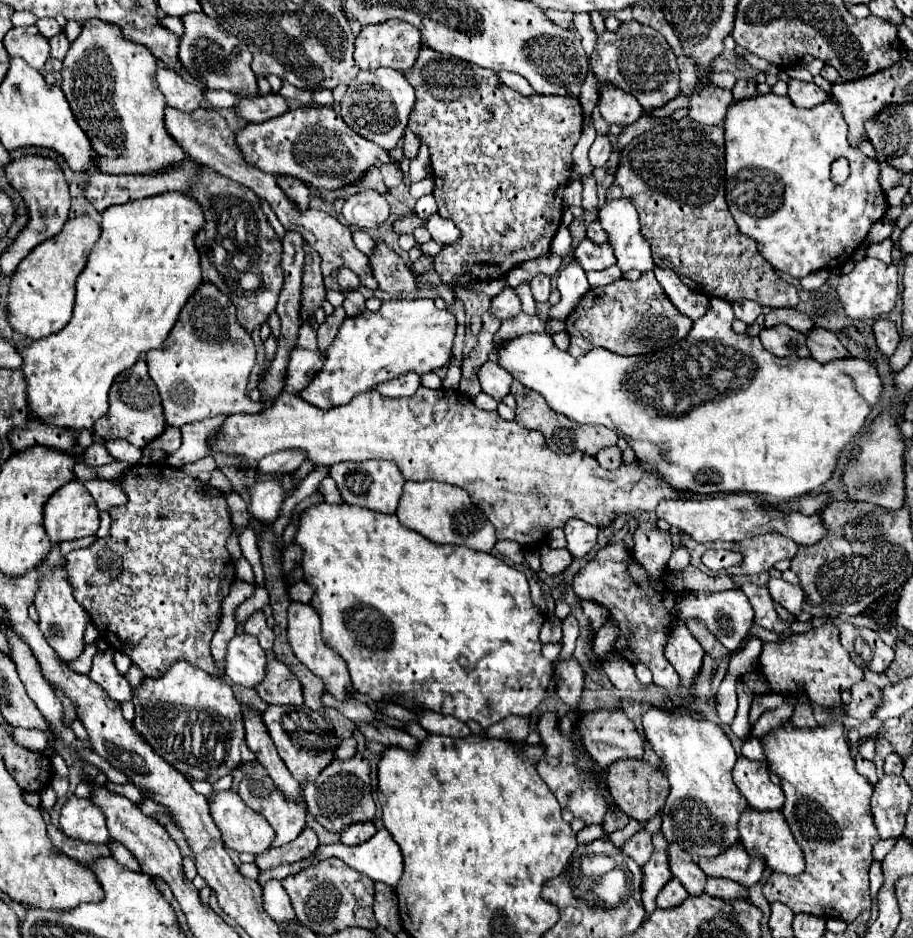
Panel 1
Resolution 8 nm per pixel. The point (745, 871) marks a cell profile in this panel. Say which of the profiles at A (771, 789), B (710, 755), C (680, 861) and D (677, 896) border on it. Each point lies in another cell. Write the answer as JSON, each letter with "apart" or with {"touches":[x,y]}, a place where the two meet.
{"A":"apart","B":{"touches":[720,853]},"C":{"touches":[701,869]},"D":"apart"}

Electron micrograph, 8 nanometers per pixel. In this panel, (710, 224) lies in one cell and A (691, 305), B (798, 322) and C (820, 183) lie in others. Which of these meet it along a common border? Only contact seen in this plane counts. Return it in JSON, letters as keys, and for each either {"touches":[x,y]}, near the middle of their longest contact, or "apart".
{"A":{"touches":[682,280]},"B":{"touches":[784,307]},"C":{"touches":[731,213]}}

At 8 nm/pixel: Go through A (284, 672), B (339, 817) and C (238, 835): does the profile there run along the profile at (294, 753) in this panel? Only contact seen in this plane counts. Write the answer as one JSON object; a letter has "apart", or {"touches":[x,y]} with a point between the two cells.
{"A":{"touches":[286,705]},"B":{"touches":[319,773]},"C":"apart"}

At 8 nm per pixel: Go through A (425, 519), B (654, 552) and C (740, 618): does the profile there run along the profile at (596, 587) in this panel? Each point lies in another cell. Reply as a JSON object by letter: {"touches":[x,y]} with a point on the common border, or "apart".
{"A":"apart","B":{"touches":[643,569]},"C":{"touches":[699,591]}}

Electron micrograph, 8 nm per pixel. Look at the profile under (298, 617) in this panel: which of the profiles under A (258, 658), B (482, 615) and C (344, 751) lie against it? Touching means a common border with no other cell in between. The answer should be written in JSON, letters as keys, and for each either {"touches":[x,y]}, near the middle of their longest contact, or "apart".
{"A":"apart","B":{"touches":[328,645]},"C":"apart"}

